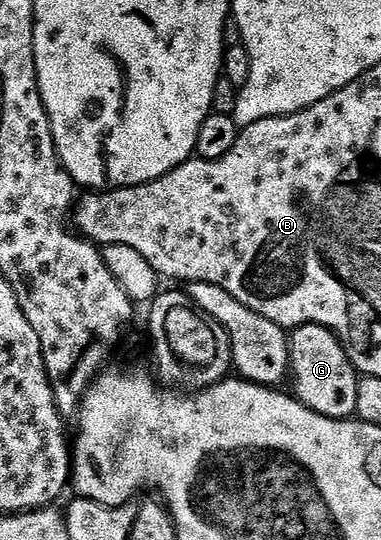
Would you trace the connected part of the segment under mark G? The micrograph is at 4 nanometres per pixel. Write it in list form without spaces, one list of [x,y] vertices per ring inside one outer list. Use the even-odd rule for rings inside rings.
[[[297,326],[290,334],[290,383],[294,396],[306,408],[327,418],[348,420],[358,404],[358,372],[344,346],[325,326]]]

